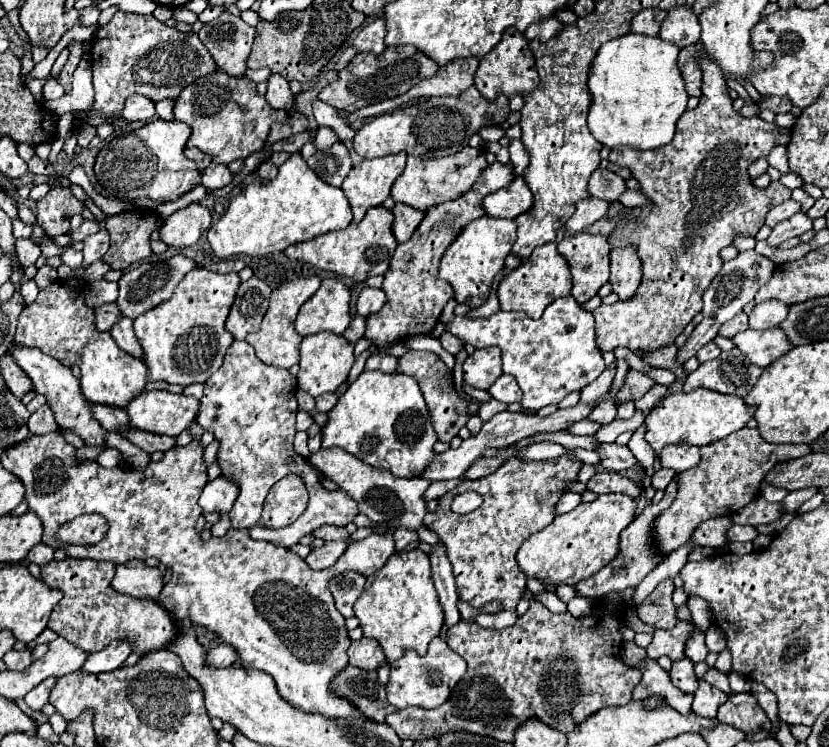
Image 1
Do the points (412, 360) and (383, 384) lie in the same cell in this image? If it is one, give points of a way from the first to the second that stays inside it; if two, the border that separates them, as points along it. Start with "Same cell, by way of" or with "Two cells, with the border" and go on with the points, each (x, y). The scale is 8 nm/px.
Two cells, with the border (396, 372), (414, 377), (415, 381), (419, 384), (438, 440)

